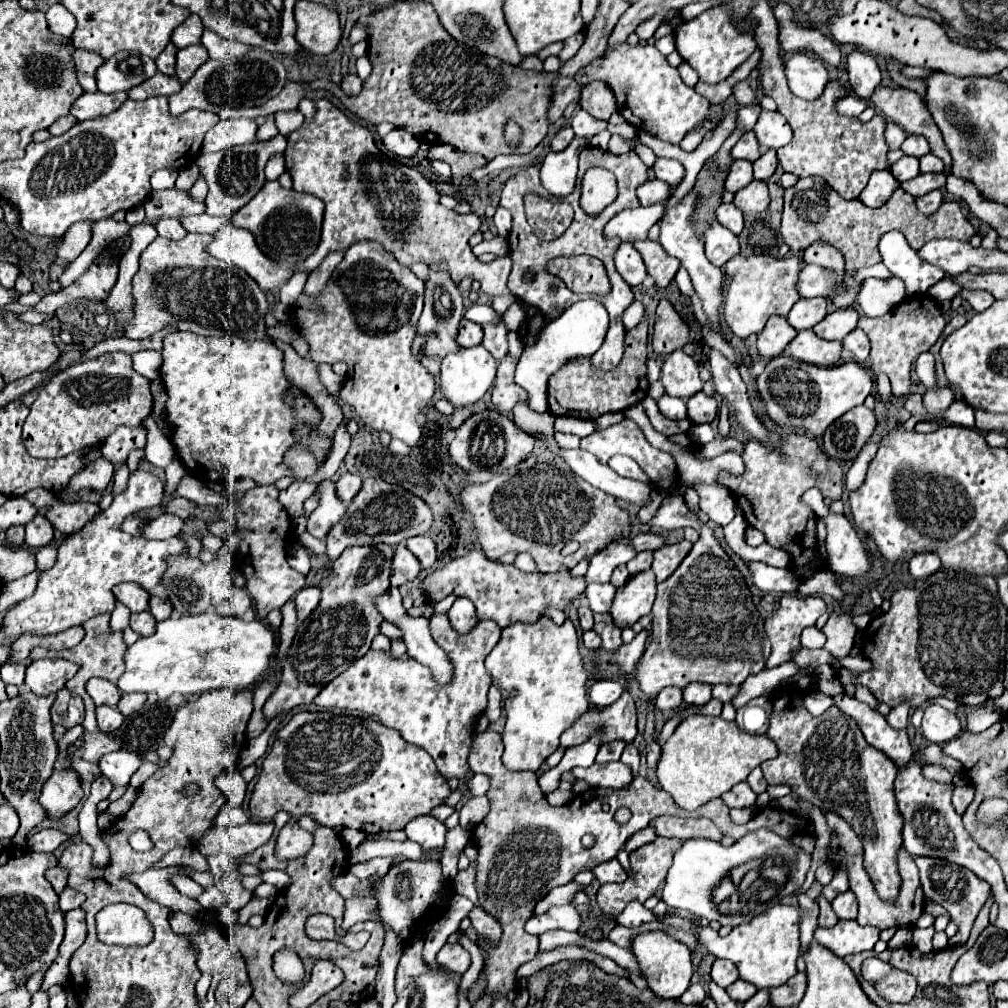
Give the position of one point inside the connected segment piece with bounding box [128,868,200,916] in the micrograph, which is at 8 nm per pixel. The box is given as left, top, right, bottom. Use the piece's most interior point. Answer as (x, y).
(154, 883)

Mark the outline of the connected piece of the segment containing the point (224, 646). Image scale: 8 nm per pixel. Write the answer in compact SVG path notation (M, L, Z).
M210 612L182 616L182 618L168 618L158 624L152 636L138 638L132 646L128 646L124 654L126 670L118 678L116 684L122 692L156 692L160 702L169 701L172 706L179 707L192 694L202 694L202 692L216 690L216 688L244 690L244 688L254 686L260 678L268 674L270 656L274 654L274 650L276 650L274 634L260 620L244 622L234 616L226 618L226 616L210 614Z

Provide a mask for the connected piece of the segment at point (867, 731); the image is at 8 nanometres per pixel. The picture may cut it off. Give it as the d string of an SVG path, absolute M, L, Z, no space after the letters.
M846 694L836 696L836 706L858 722L868 744L888 754L898 768L908 764L914 750L906 730L894 730L880 712L872 710L868 704L858 702L856 698L850 698Z

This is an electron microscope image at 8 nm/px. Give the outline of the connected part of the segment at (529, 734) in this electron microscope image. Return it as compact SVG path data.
M540 618L534 624L512 624L502 630L500 642L486 658L486 670L492 674L492 684L500 688L506 708L506 728L504 728L504 754L502 762L512 772L530 770L536 772L544 764L544 760L560 746L560 734L576 722L584 710L590 708L586 686L588 672L584 670L582 658L578 654L578 636L570 618L564 620L562 626L556 626L548 618Z

